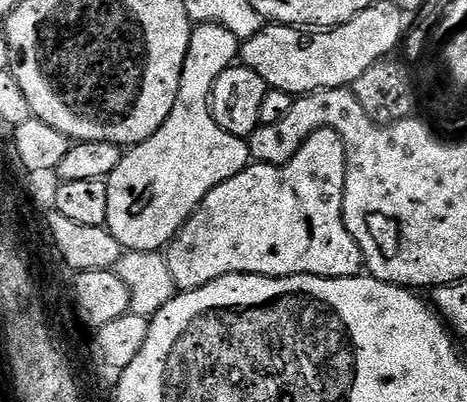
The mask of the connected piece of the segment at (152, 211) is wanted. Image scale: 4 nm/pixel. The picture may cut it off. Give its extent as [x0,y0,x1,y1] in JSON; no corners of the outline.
[106,22,248,252]

